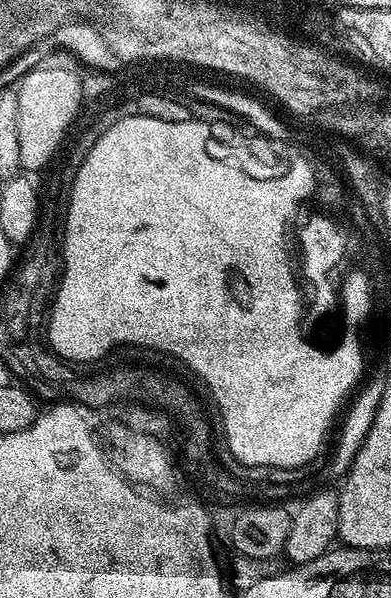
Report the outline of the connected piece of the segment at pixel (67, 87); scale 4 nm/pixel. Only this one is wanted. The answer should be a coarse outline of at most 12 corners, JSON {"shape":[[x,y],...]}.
{"shape":[[77,60],[17,84],[21,168],[49,166],[85,94]]}

